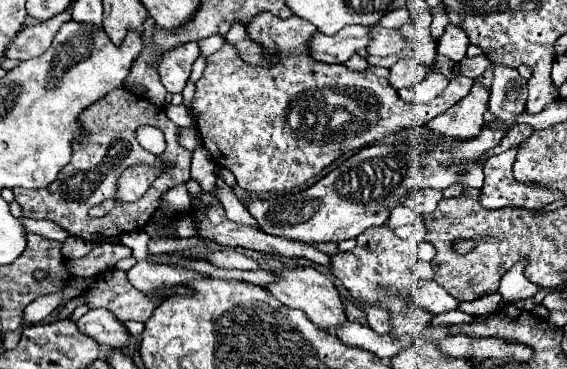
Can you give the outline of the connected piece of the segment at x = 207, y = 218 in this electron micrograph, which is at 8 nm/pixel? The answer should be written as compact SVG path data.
M205 193L201 199L195 199L193 201L193 209L195 209L195 215L197 215L197 225L199 225L199 235L201 237L207 237L211 241L215 241L219 247L243 247L243 249L249 249L249 251L257 251L257 253L263 253L263 255L283 255L283 257L303 257L303 259L309 259L317 265L323 265L323 267L329 267L331 269L331 257L319 249L315 249L313 245L309 243L301 243L301 241L287 241L287 239L281 239L281 237L271 237L255 227L249 227L249 225L239 225L239 223L233 223L225 217L225 211L223 207L217 203L217 199L211 195L211 193Z

